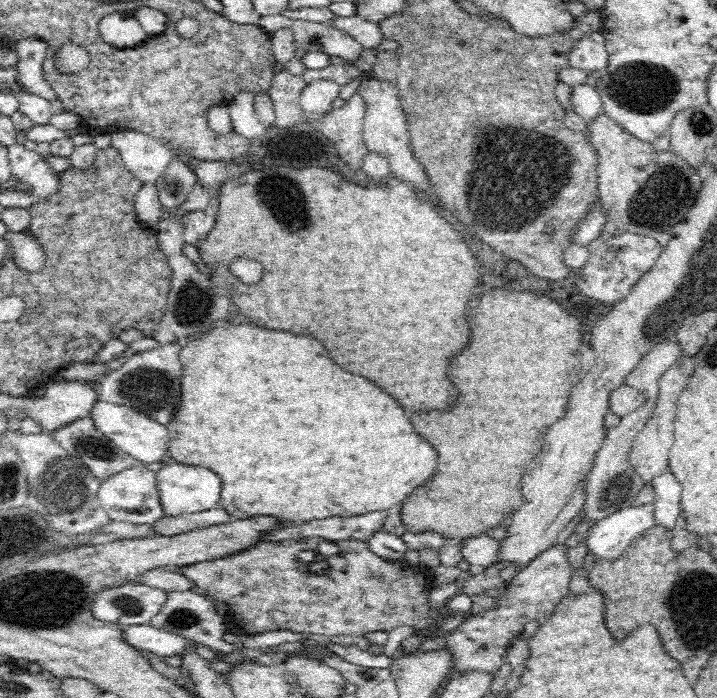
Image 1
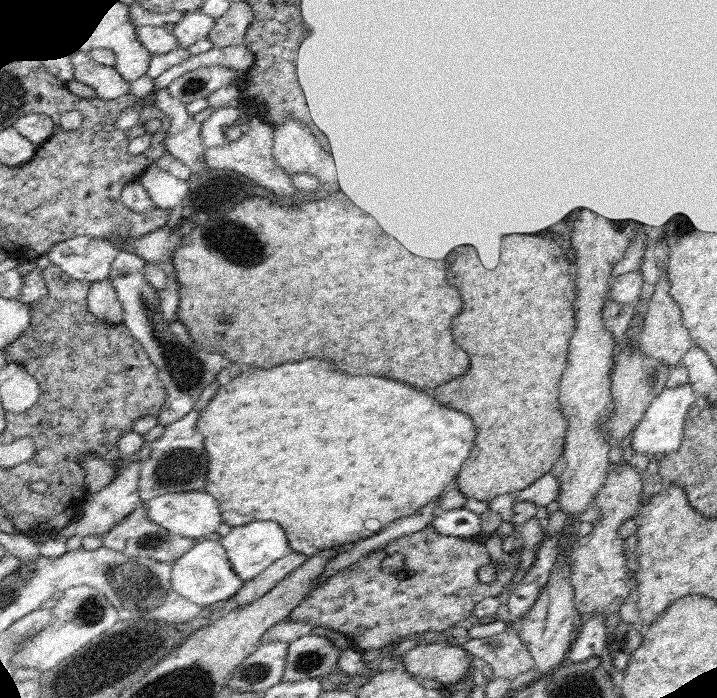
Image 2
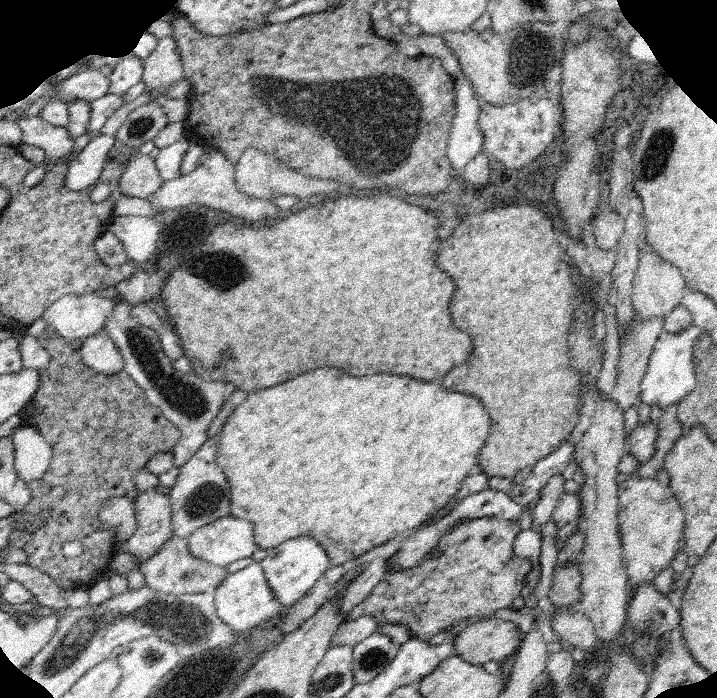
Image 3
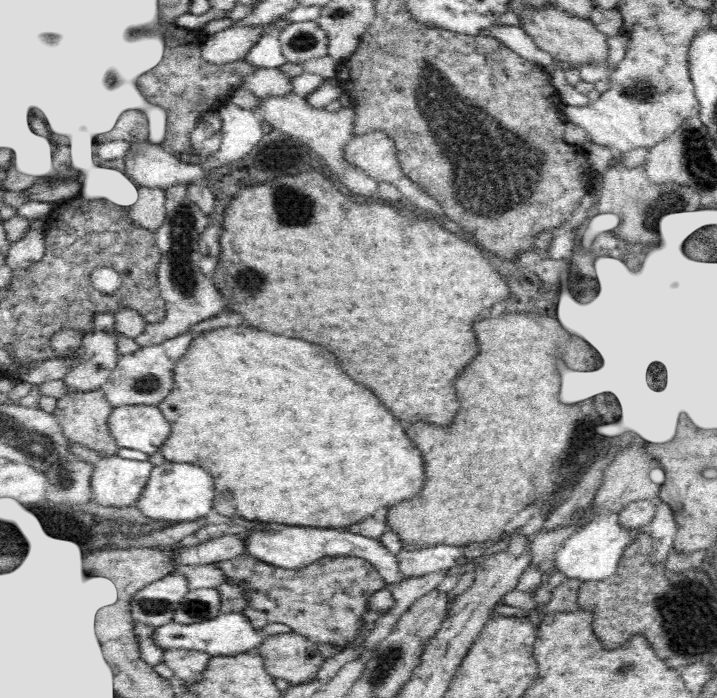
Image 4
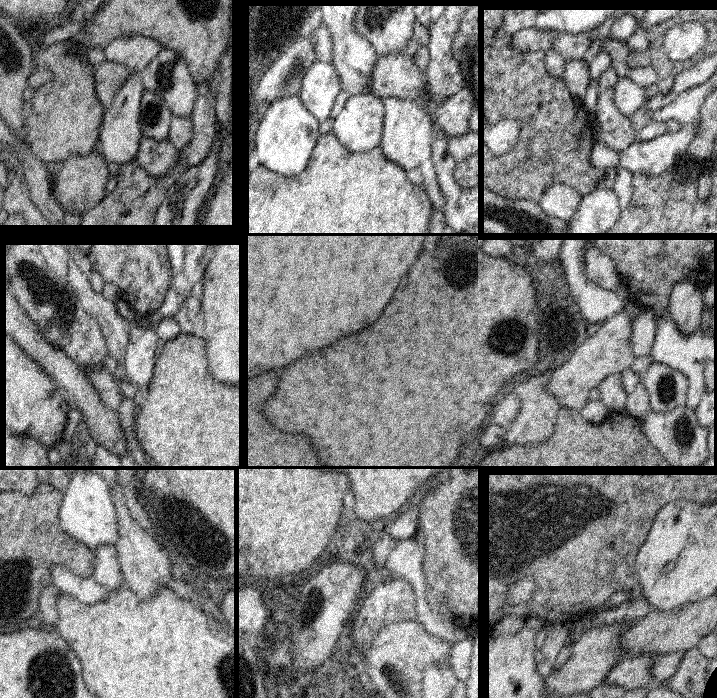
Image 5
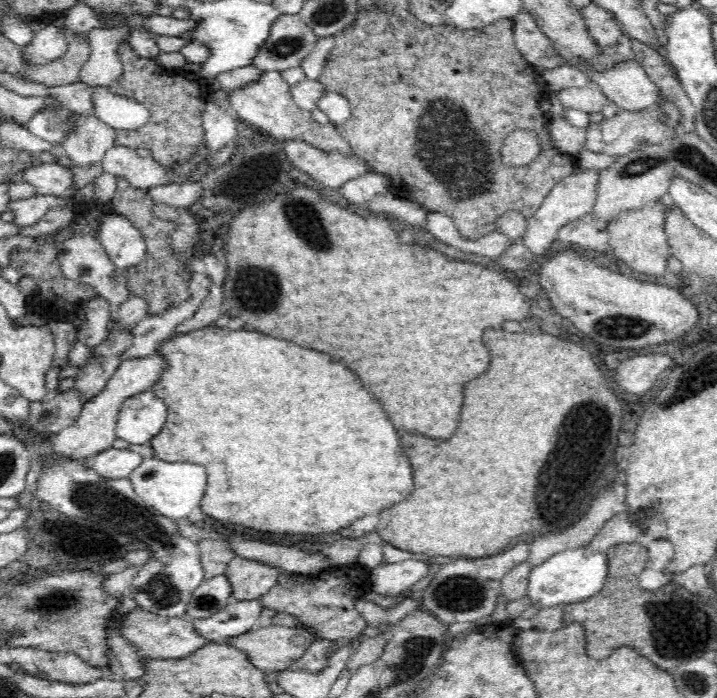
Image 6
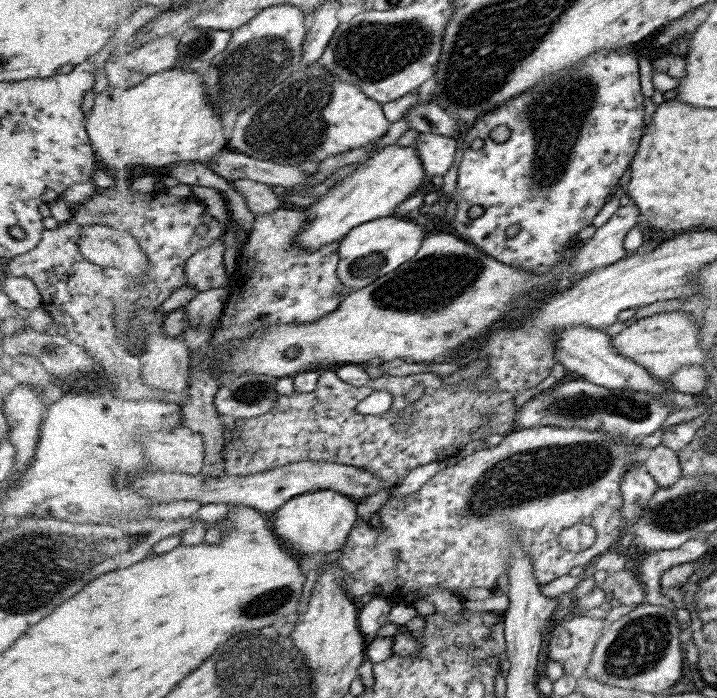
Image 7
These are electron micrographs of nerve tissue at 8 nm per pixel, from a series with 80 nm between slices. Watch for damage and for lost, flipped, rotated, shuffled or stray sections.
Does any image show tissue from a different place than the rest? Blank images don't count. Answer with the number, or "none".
7

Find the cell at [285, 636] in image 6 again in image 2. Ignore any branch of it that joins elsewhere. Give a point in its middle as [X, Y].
[446, 663]

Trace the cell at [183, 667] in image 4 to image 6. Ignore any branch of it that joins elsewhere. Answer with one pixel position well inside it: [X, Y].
[158, 637]

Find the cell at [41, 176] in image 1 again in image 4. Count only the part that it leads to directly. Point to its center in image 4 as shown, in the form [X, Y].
[52, 191]

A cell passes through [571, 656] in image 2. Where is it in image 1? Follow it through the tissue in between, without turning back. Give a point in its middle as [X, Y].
[462, 691]

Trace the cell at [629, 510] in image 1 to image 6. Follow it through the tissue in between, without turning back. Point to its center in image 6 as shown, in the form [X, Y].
[575, 575]

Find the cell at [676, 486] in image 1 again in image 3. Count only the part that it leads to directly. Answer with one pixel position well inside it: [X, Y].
[705, 312]

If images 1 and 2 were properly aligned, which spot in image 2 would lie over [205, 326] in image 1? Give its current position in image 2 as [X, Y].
[208, 389]

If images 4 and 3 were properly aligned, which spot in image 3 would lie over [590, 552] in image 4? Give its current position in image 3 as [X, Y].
[664, 384]

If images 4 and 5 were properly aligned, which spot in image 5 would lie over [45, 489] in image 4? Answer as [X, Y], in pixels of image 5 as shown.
[326, 13]

